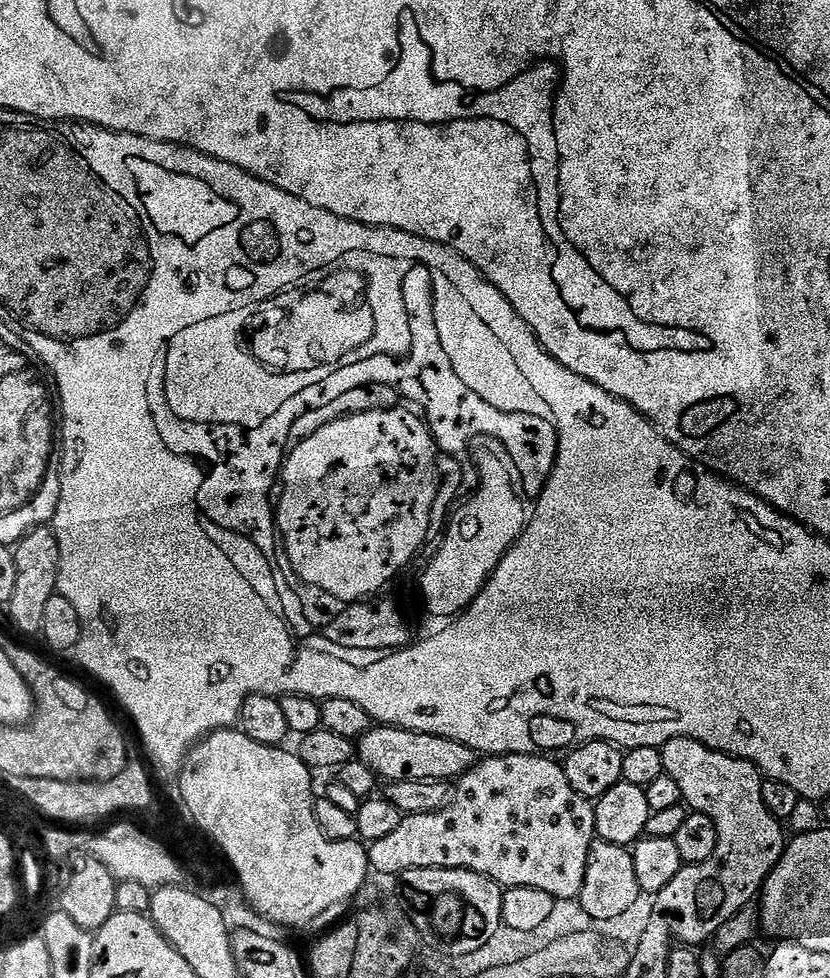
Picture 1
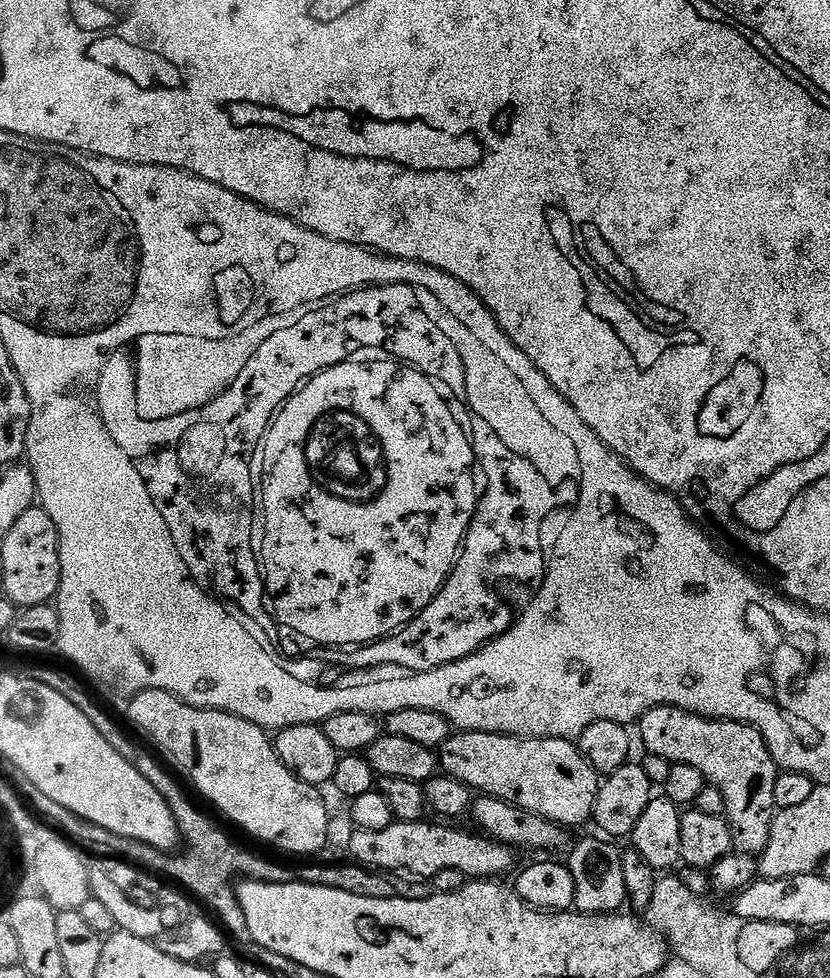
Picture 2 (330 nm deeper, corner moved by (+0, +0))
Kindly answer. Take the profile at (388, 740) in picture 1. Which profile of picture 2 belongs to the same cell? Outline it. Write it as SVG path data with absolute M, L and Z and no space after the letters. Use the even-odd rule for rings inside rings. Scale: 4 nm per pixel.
M460 730L449 736L447 740L439 745L438 764L447 775L453 776L455 780L461 780L477 793L486 796L497 796L506 802L510 802L514 806L525 808L527 812L533 812L534 815L546 818L550 822L561 826L569 826L568 824L584 824L587 820L589 823L589 821L593 819L596 811L596 799L600 793L600 785L602 783L601 773L596 772L594 766L590 766L590 762L580 752L579 747L567 738L562 740L554 740L551 738L525 738L523 736L504 736L500 732L469 732L467 730Z

